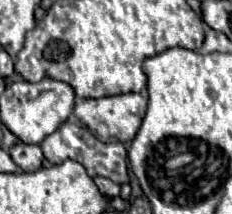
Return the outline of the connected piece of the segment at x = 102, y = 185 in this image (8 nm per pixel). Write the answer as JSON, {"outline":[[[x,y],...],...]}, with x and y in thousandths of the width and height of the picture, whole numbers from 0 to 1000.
{"outline":[[[409,822],[401,841],[409,841],[409,860],[418,860],[418,879],[427,879],[435,907],[478,916],[478,925],[487,925],[487,916],[513,916],[513,860],[496,860],[487,841],[444,832],[444,822]]]}

